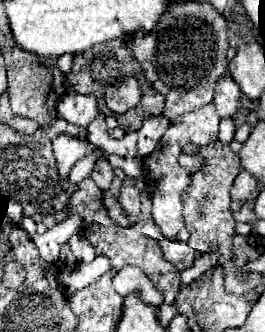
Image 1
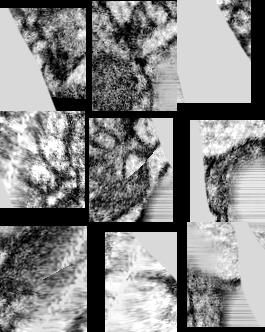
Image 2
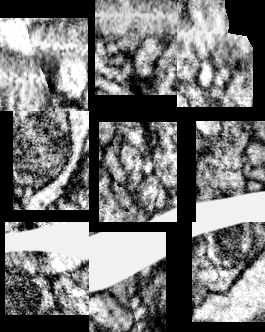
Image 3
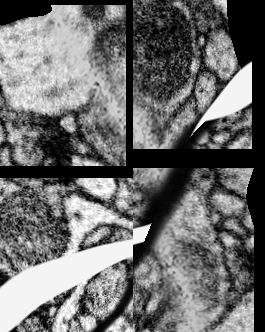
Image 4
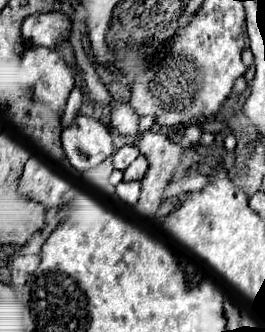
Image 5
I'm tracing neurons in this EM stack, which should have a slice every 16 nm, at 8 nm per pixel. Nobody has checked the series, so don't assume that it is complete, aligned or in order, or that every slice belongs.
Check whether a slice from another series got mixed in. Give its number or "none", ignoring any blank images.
5

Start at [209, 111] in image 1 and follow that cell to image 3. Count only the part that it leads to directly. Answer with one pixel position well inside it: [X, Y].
[172, 143]

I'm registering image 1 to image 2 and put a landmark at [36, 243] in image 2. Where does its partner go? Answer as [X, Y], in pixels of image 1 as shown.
[177, 31]

